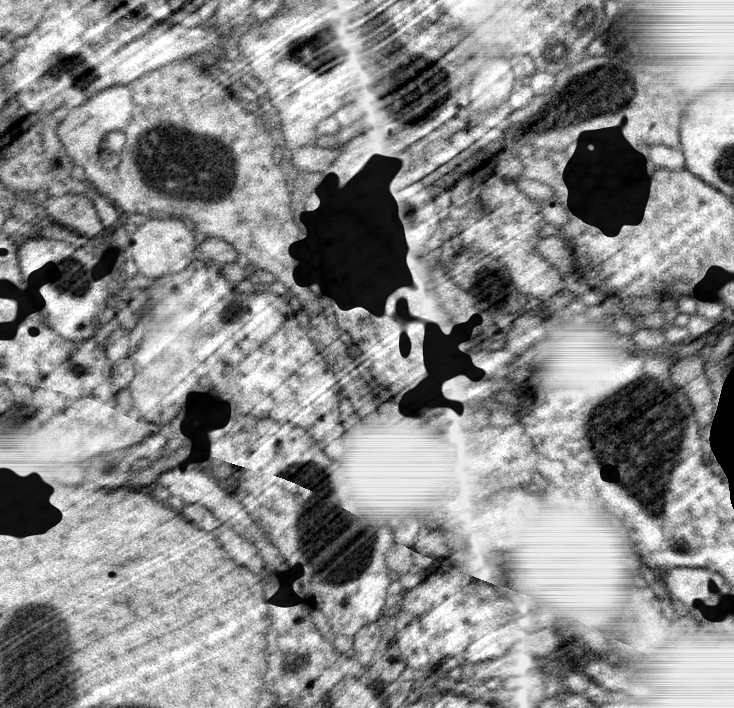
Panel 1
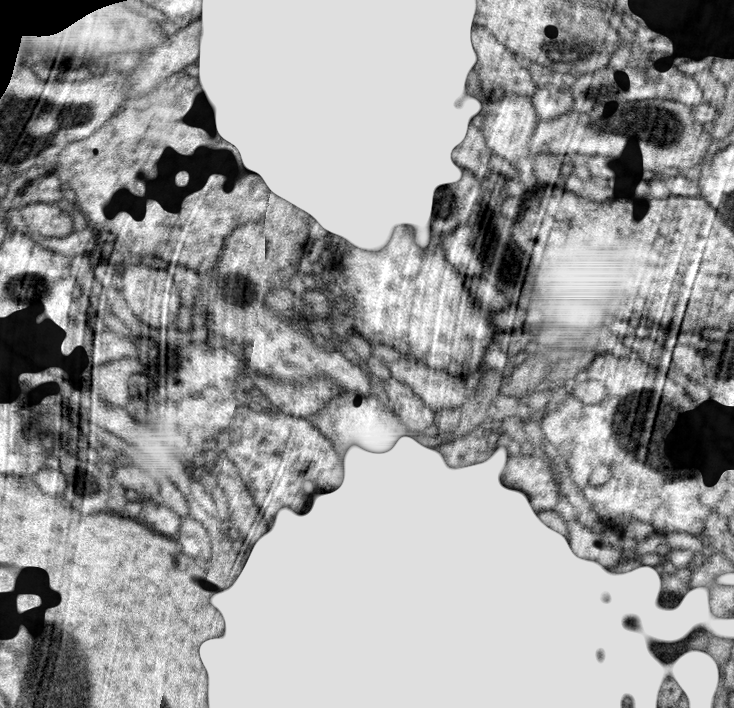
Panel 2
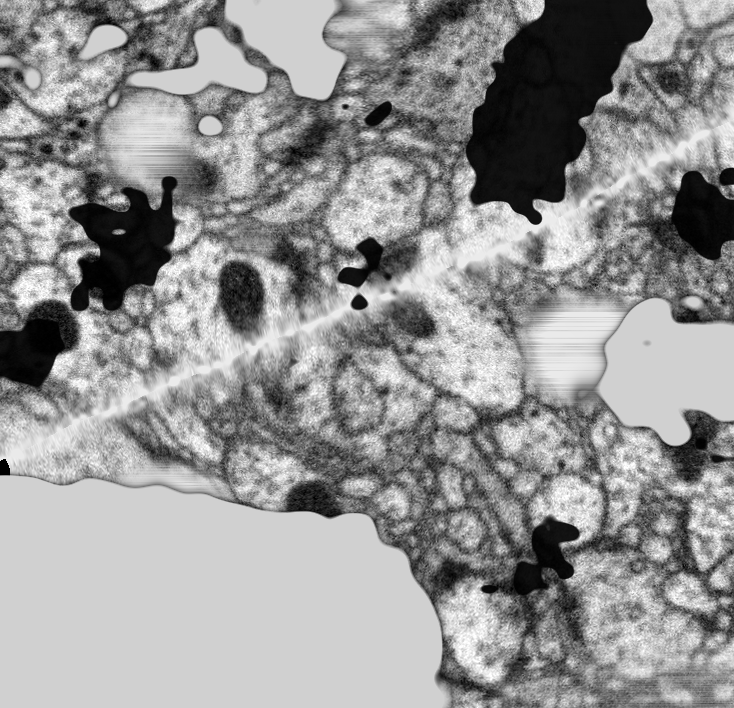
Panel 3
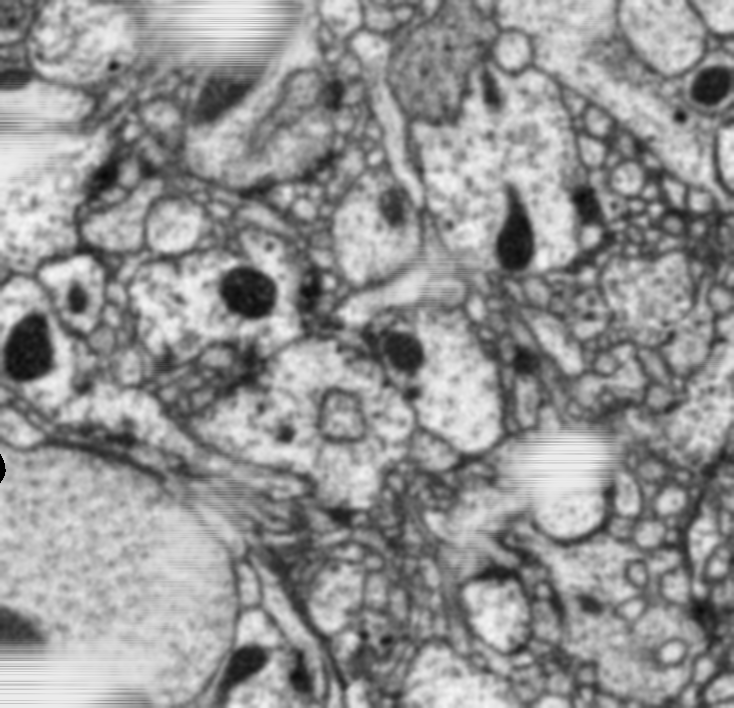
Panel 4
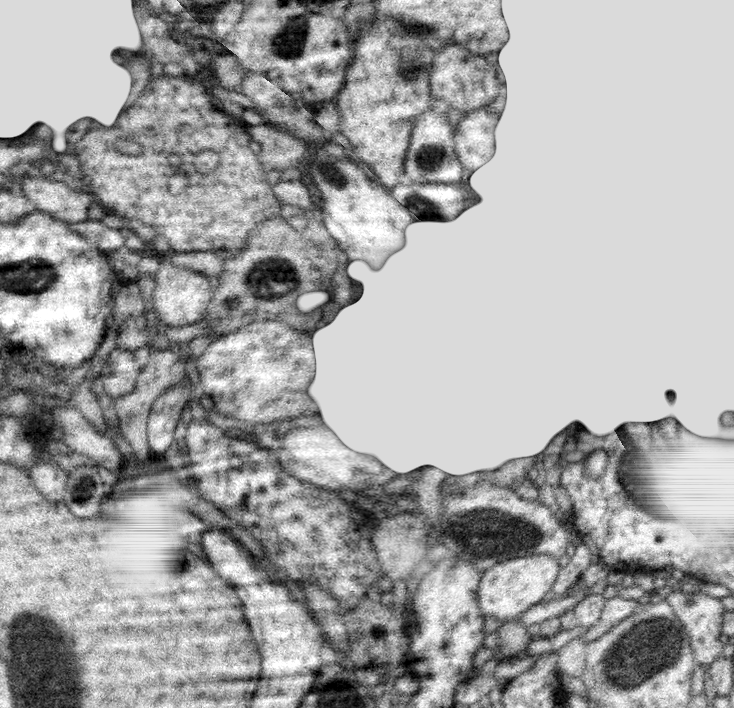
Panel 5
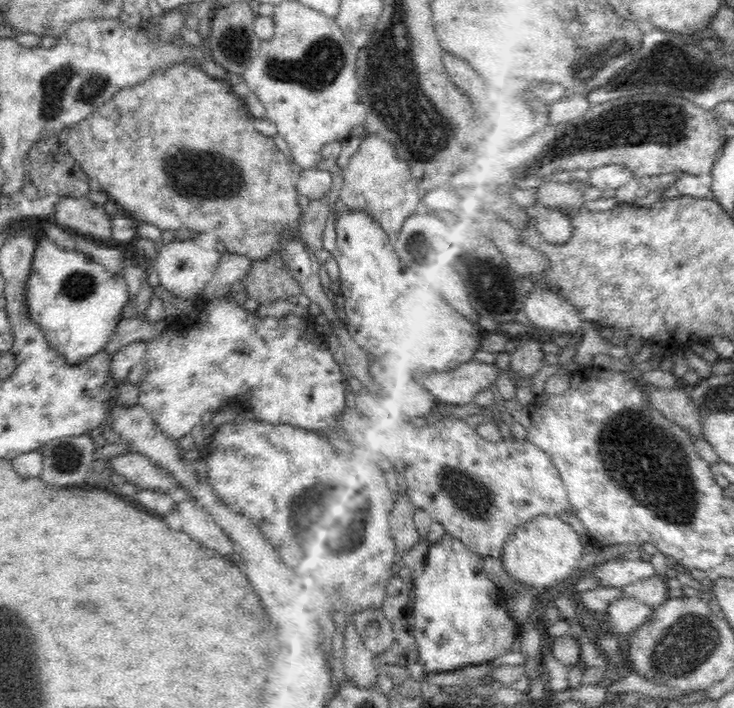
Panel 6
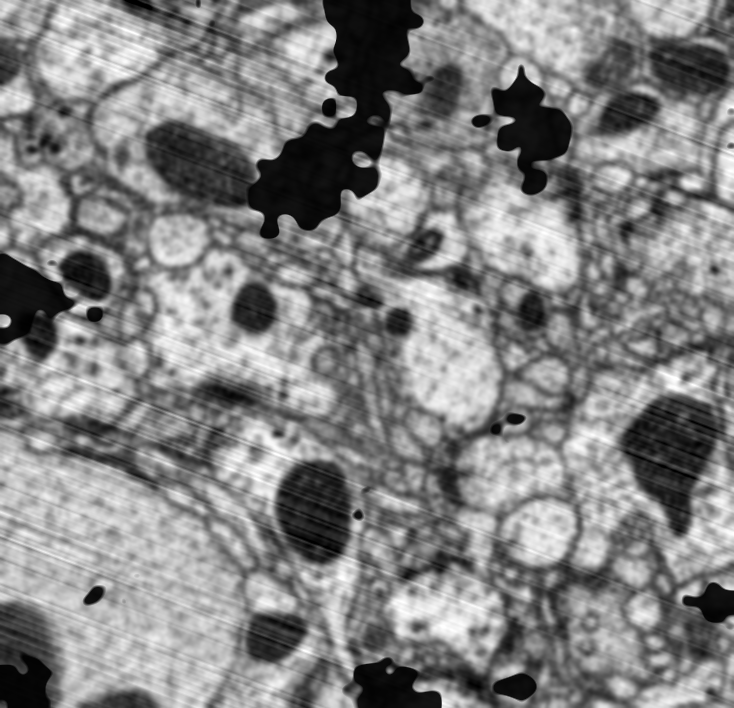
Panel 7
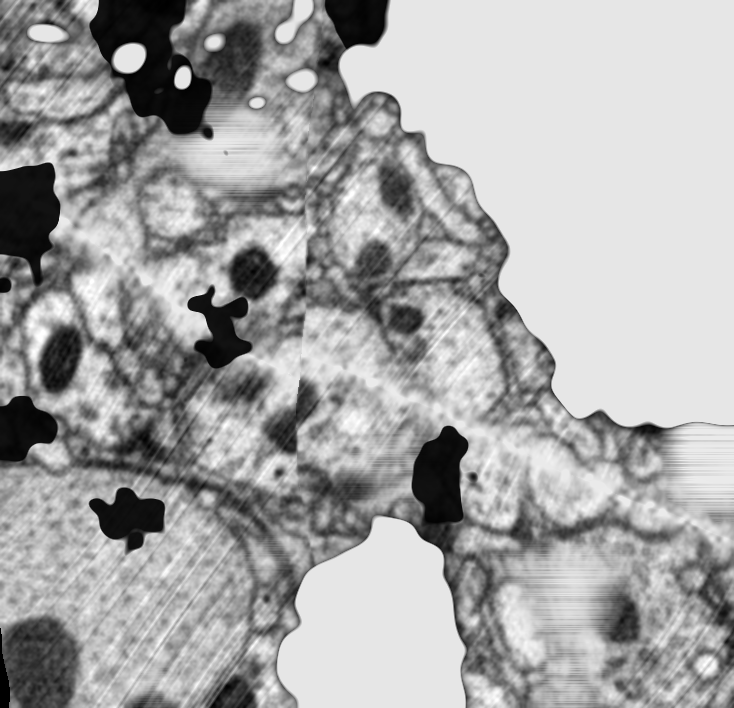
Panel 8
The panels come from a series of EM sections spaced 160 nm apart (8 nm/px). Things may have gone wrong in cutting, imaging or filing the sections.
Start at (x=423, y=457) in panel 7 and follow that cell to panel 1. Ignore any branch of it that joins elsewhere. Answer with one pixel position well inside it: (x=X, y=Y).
(x=173, y=142)

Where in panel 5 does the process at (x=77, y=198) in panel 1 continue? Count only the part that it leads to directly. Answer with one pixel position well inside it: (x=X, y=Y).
(x=68, y=204)

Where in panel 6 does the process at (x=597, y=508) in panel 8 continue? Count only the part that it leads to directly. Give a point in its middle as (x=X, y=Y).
(x=547, y=550)

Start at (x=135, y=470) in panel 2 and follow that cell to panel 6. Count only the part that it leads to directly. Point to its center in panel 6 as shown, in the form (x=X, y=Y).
(x=147, y=476)

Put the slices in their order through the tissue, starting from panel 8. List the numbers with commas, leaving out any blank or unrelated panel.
8, 4, 3, 7, 1, 6, 2, 5

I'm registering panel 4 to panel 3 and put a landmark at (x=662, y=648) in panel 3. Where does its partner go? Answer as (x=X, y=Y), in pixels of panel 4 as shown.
(x=645, y=653)

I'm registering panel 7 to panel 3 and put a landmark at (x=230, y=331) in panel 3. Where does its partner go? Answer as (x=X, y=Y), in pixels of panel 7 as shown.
(x=244, y=326)

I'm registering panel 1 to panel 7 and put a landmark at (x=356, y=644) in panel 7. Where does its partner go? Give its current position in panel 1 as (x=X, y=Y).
(x=370, y=661)

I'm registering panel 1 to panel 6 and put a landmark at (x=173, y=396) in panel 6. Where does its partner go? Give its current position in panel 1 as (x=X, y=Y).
(x=158, y=396)

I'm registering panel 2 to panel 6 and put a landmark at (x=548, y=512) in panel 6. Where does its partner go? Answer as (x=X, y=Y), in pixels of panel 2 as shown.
(x=551, y=495)

